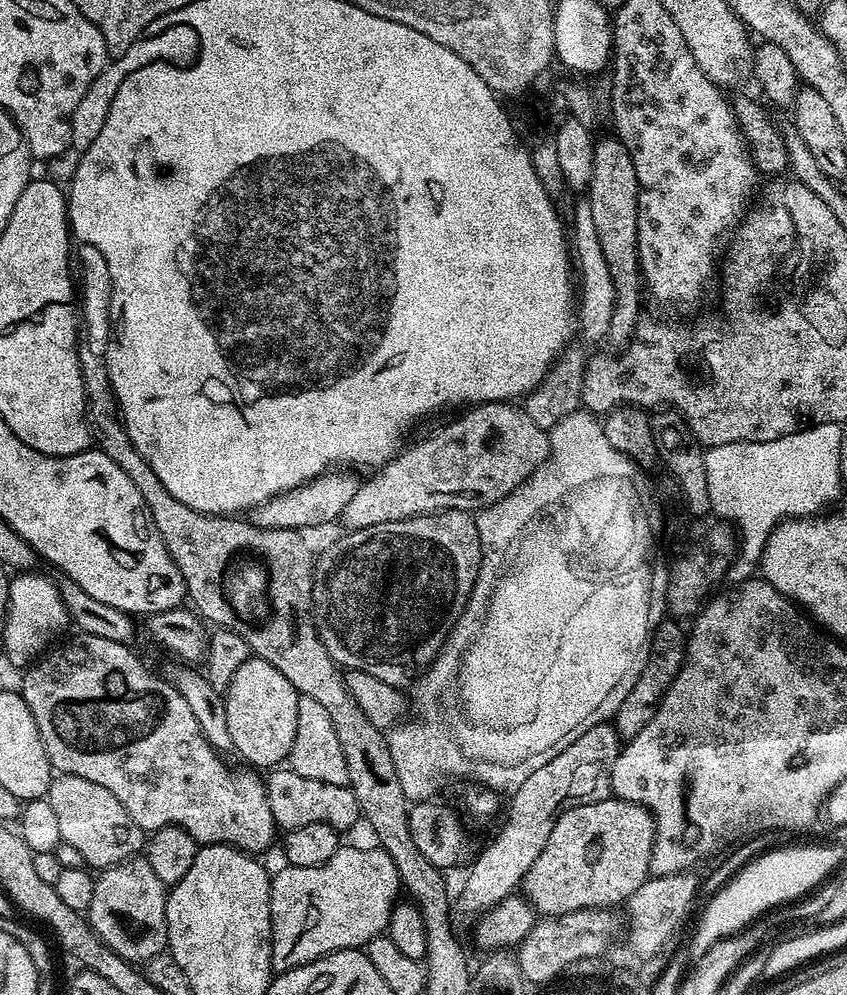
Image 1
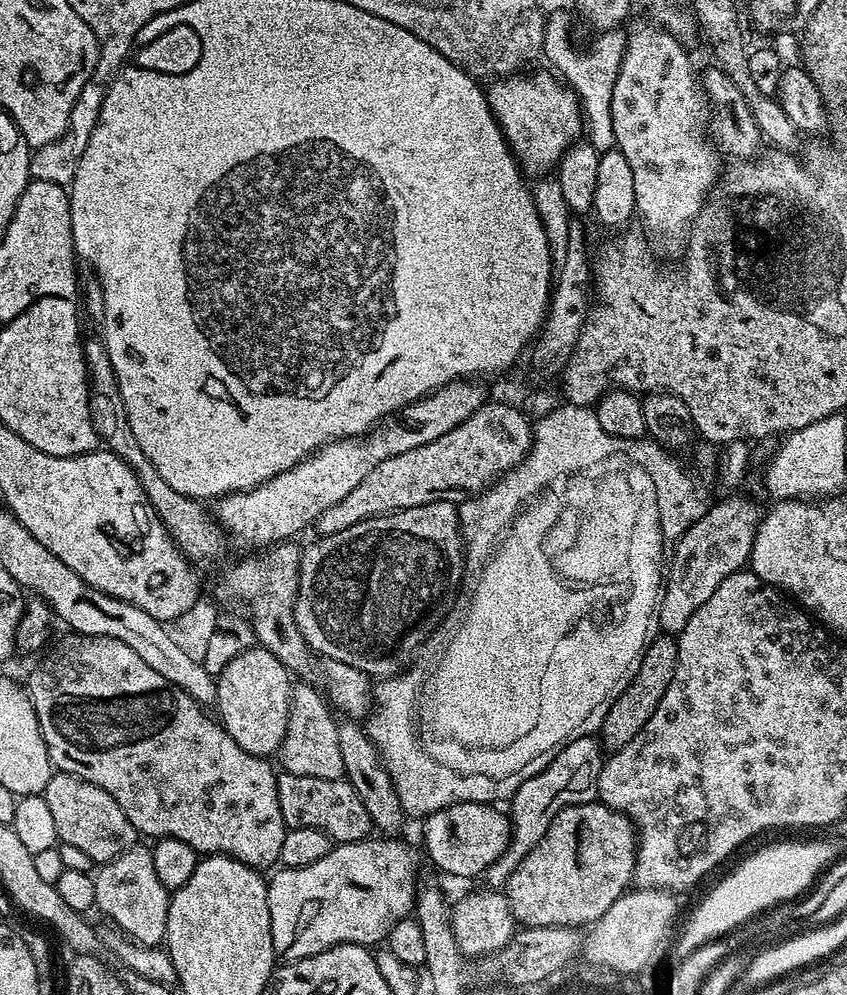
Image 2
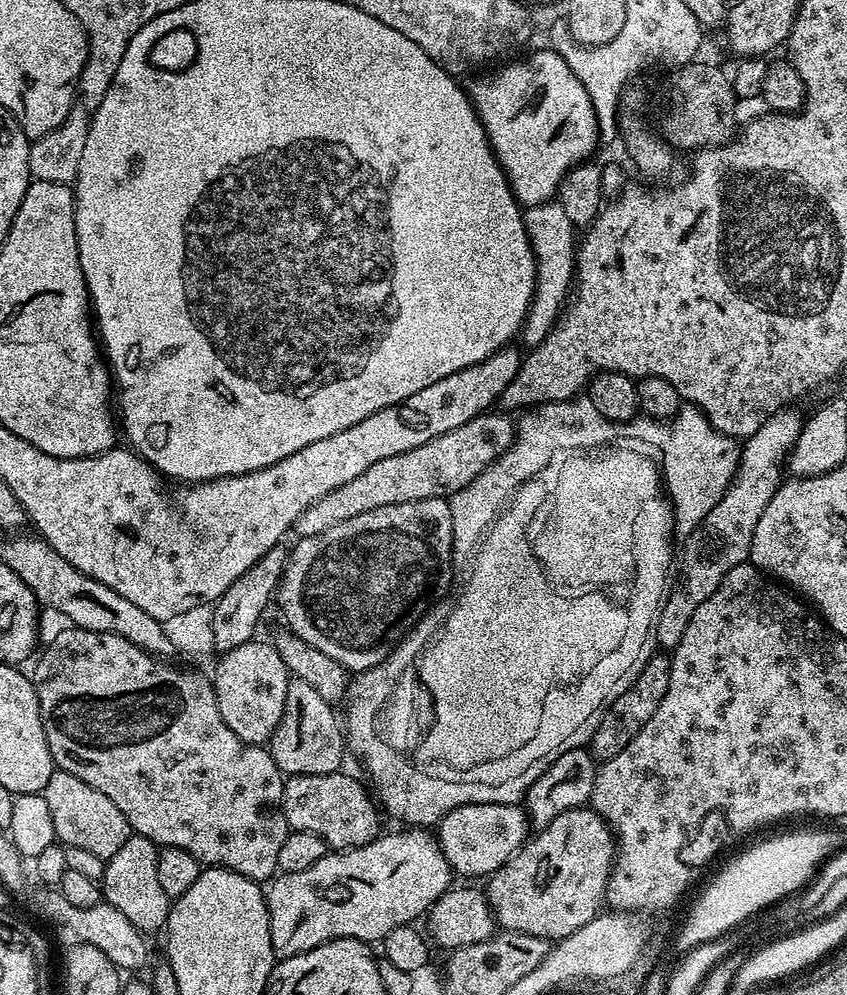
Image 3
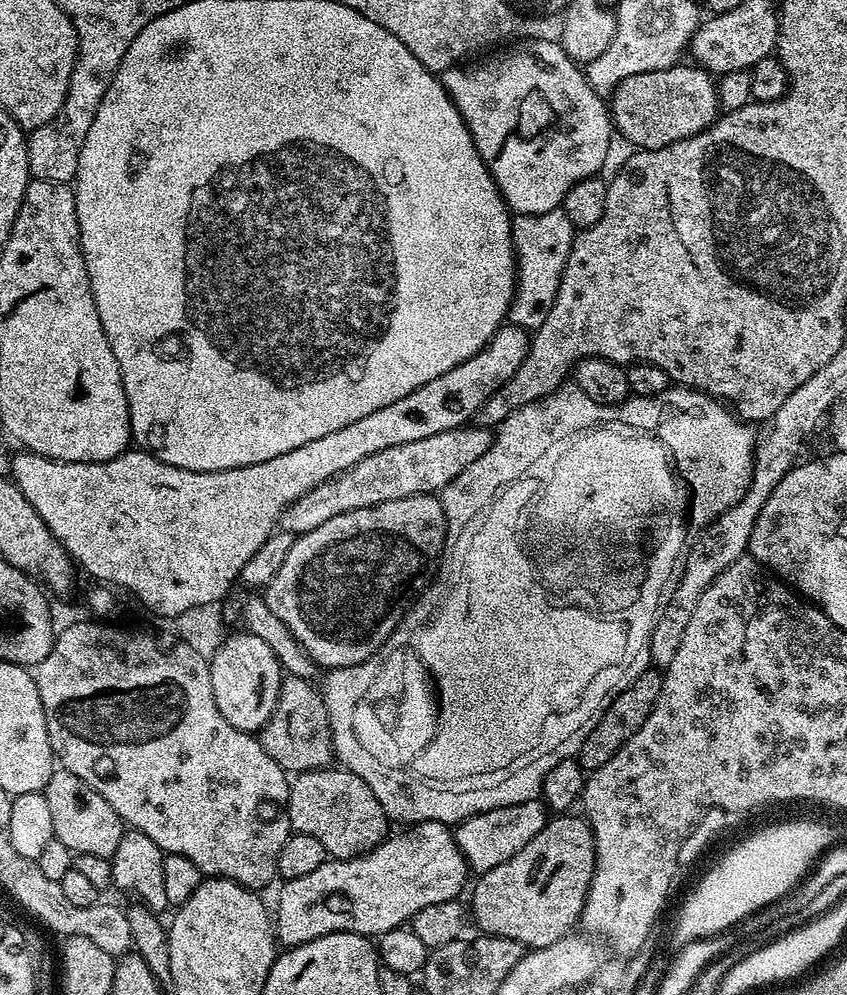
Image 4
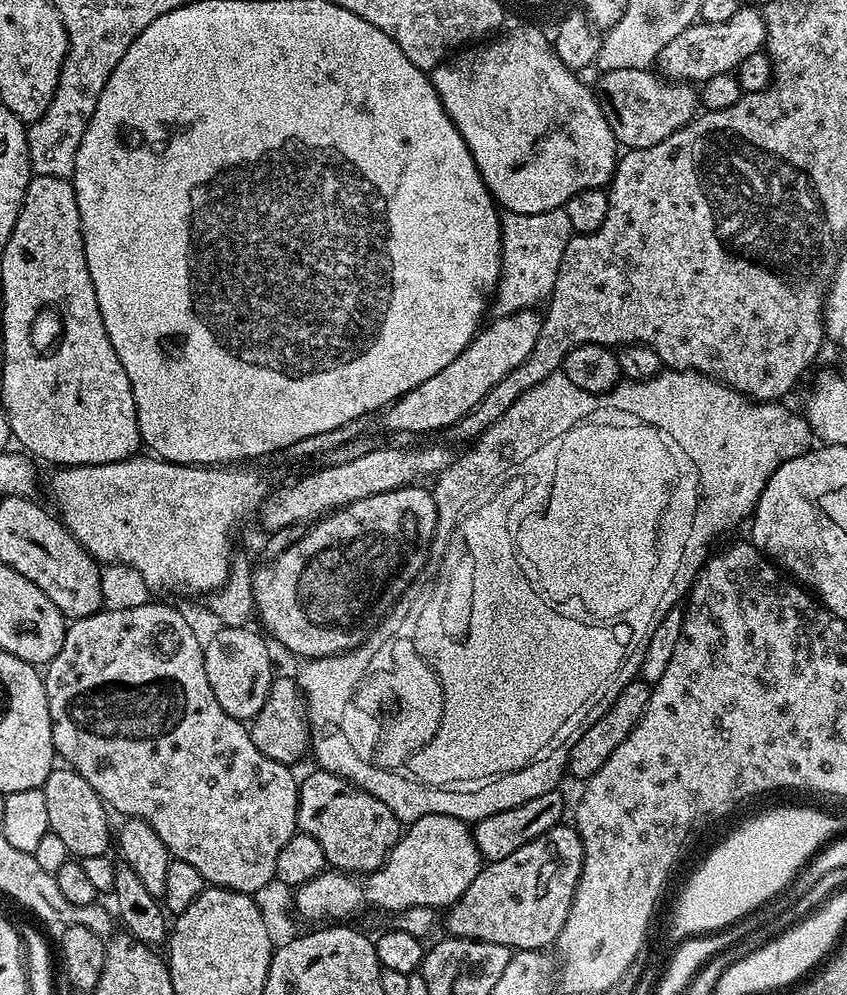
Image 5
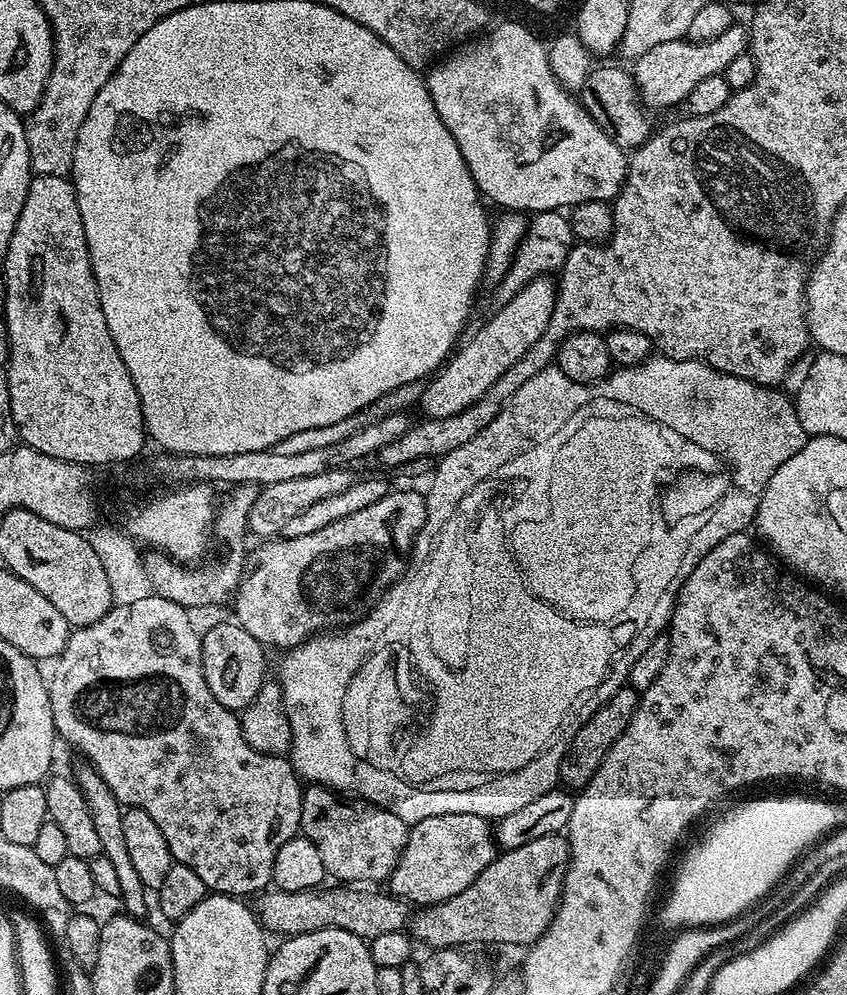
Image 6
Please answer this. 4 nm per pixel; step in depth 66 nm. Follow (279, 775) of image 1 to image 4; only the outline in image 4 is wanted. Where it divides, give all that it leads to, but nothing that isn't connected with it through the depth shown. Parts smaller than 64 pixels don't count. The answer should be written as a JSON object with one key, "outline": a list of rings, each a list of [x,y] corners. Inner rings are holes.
{"outline":[[[343,766],[315,768],[298,772],[288,785],[288,826],[293,833],[310,834],[322,842],[329,857],[349,860],[372,852],[389,835],[390,821],[382,802],[374,798],[374,790]]]}

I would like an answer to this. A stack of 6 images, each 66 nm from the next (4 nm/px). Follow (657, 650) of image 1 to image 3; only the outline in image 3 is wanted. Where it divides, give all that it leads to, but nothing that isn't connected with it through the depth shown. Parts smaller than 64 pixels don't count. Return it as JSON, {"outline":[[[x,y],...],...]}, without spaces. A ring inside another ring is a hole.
{"outline":[[[660,652],[658,655],[656,653],[651,655],[647,666],[640,672],[639,678],[604,712],[598,728],[590,734],[588,740],[588,749],[594,760],[604,763],[614,758],[615,754],[620,754],[654,716],[670,684],[671,659],[667,655],[662,655],[664,654]]]}

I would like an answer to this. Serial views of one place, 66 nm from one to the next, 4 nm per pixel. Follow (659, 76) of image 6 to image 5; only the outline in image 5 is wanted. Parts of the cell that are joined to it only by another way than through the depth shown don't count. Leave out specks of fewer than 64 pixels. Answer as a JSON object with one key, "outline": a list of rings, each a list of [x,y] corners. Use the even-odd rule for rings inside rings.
{"outline":[[[742,6],[731,18],[726,18],[726,22],[691,24],[660,51],[659,75],[677,82],[703,82],[714,78],[714,74],[735,73],[738,65],[750,58],[750,54],[764,48],[767,36],[764,14],[759,7]]]}

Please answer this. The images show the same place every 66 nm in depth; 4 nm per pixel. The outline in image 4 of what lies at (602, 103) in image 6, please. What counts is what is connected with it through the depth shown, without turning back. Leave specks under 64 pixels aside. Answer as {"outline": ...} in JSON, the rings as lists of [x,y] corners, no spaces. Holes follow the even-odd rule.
{"outline":[[[677,62],[671,68],[646,74],[630,74],[610,93],[610,115],[615,131],[620,132],[636,150],[658,150],[682,142],[711,124],[721,111],[713,73],[695,63]]]}

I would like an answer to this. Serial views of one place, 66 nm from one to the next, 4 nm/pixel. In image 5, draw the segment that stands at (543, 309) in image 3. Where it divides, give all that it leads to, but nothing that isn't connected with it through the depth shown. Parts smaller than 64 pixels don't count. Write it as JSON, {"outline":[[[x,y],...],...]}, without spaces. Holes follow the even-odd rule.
{"outline":[[[564,208],[530,215],[503,211],[500,229],[500,278],[490,302],[493,317],[509,316],[514,312],[533,309],[538,306],[536,304],[542,301],[545,303],[551,297],[562,256],[574,235],[570,218]]]}

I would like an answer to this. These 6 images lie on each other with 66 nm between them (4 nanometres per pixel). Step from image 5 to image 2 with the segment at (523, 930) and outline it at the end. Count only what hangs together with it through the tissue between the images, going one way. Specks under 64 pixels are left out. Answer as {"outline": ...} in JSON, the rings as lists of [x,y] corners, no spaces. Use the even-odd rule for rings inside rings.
{"outline":[[[602,803],[575,804],[563,808],[550,822],[538,846],[526,854],[524,861],[508,879],[506,895],[512,904],[517,925],[525,928],[562,926],[580,930],[595,924],[602,914],[606,914],[606,910],[610,910],[610,906],[614,906],[614,902],[618,902],[620,896],[629,891],[636,869],[636,842],[636,828],[632,819]]]}

